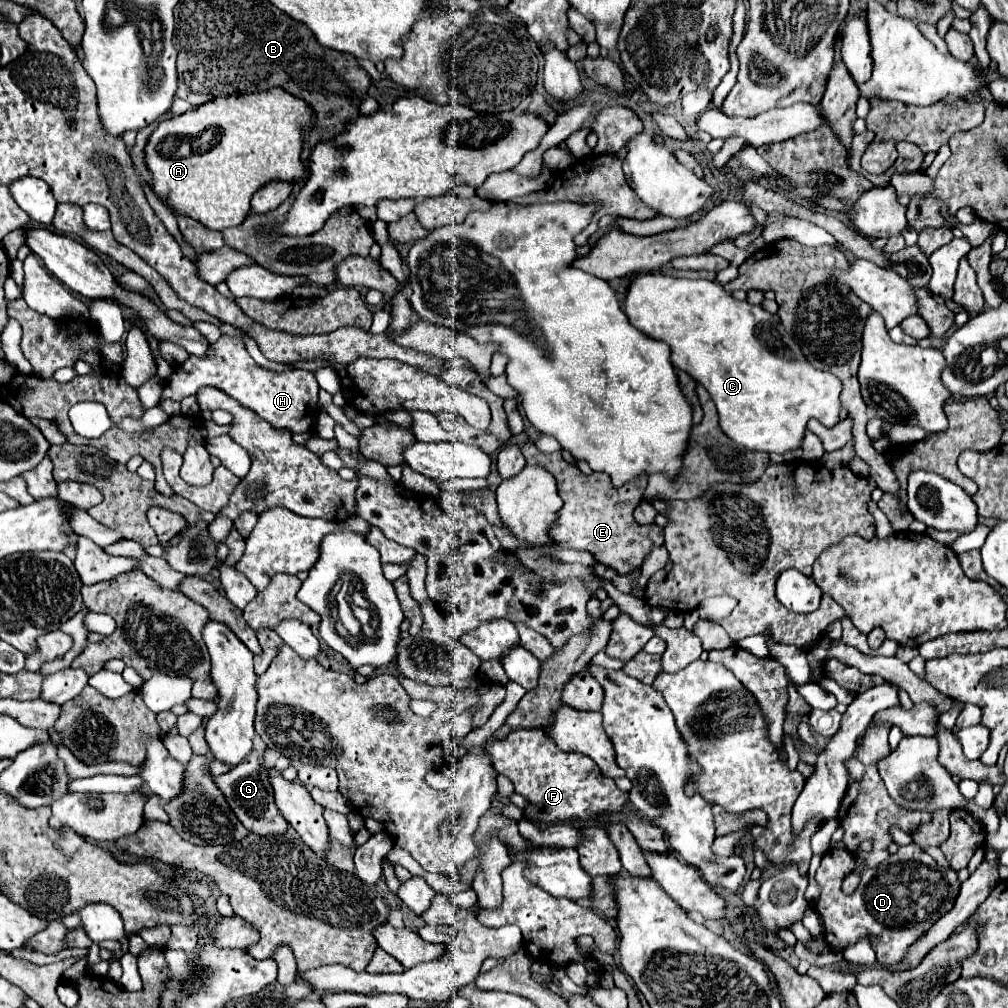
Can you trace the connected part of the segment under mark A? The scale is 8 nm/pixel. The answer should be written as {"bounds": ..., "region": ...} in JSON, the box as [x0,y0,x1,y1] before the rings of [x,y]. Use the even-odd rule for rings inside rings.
{"bounds":[145,89,313,231],"region":[[[267,89],[265,93],[231,93],[227,97],[215,97],[207,101],[205,105],[199,105],[197,109],[191,109],[183,115],[171,117],[161,121],[161,125],[149,135],[149,141],[145,145],[145,167],[151,173],[151,189],[157,195],[157,199],[169,207],[175,215],[181,217],[191,217],[197,223],[205,225],[207,229],[213,231],[223,231],[227,227],[237,227],[243,223],[243,219],[249,215],[249,201],[257,189],[261,189],[269,181],[289,181],[295,183],[297,179],[307,179],[309,169],[301,161],[301,145],[305,145],[305,125],[313,125],[313,113],[309,113],[309,105],[301,101],[299,97],[293,97],[291,93],[285,93],[283,89]]]}

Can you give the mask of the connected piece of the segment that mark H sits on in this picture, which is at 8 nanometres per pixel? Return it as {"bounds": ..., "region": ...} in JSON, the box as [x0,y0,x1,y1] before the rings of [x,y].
{"bounds":[161,335,319,433],"region":[[[223,335],[217,343],[213,343],[209,351],[213,353],[213,357],[209,357],[209,359],[199,359],[199,357],[193,357],[191,355],[185,363],[175,365],[173,375],[163,385],[163,395],[161,397],[163,399],[169,397],[169,399],[175,399],[175,401],[181,401],[187,395],[195,395],[199,387],[211,385],[211,387],[217,387],[217,389],[225,391],[229,397],[237,399],[243,407],[255,411],[261,419],[269,421],[275,429],[289,429],[291,433],[313,433],[313,417],[317,413],[317,401],[319,401],[319,395],[317,393],[319,393],[319,385],[317,385],[315,375],[311,371],[295,369],[295,371],[287,371],[287,373],[275,373],[275,371],[263,369],[263,367],[259,367],[249,357],[243,341],[237,339],[237,337],[229,337],[229,335]]]}

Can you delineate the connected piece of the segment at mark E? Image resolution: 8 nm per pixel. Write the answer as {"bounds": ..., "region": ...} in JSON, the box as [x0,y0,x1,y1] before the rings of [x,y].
{"bounds":[521,443,663,591],"region":[[[523,443],[521,451],[527,459],[527,465],[541,465],[557,479],[557,489],[563,497],[559,521],[551,529],[551,537],[557,541],[557,545],[589,551],[597,563],[607,565],[619,575],[631,579],[635,591],[643,561],[655,545],[663,545],[663,529],[659,525],[641,525],[633,519],[633,509],[639,505],[647,487],[647,475],[639,475],[625,485],[615,487],[607,473],[585,475],[577,469],[577,465],[567,463],[561,457],[561,451],[545,455],[533,443]]]}

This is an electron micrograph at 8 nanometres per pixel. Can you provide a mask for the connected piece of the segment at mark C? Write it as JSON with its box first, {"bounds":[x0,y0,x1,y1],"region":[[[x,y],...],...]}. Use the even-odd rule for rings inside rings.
{"bounds":[623,273,841,453],"region":[[[639,273],[629,283],[623,309],[633,327],[653,339],[665,341],[671,347],[673,367],[689,373],[709,391],[717,407],[723,433],[737,445],[743,445],[751,451],[785,453],[801,445],[805,423],[809,419],[815,417],[825,427],[833,427],[839,421],[841,381],[831,373],[811,367],[805,361],[800,345],[785,333],[777,315],[767,313],[761,309],[761,305],[749,305],[747,301],[733,299],[721,283],[709,279],[671,277],[663,273]],[[777,337],[781,337],[781,341],[792,352],[793,361],[785,361],[785,357],[777,357],[777,353],[773,353],[773,345],[769,345],[769,341],[775,341]]]}

